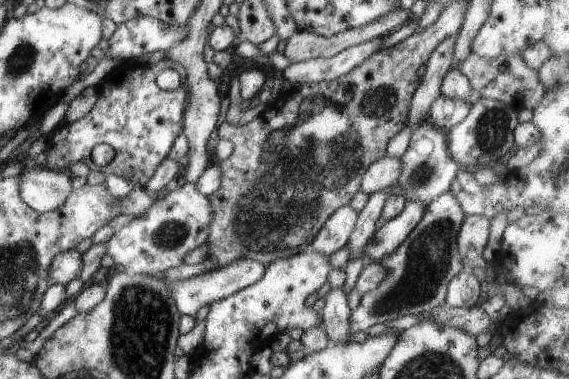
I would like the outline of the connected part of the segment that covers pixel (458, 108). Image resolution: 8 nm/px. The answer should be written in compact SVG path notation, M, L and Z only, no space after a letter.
M439 94L431 103L427 120L430 124L448 132L467 114L471 104L464 99L451 99Z

